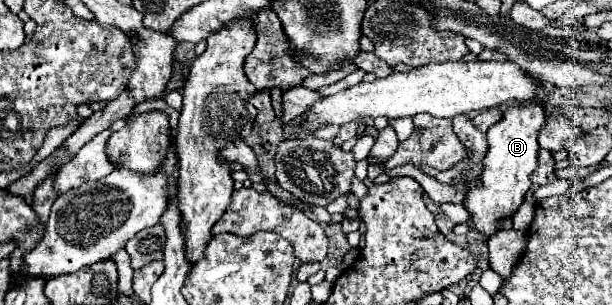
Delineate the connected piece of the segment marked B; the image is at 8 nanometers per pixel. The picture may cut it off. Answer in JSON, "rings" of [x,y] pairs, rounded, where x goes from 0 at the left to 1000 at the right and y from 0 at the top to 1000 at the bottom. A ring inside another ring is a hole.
{"rings":[[[882,292],[879,325],[869,338],[846,338],[833,344],[824,364],[824,390],[814,397],[797,423],[797,502],[791,515],[791,567],[788,567],[788,607],[778,607],[765,626],[765,646],[758,659],[758,679],[771,705],[771,738],[791,764],[804,770],[814,757],[817,731],[824,711],[833,711],[837,698],[846,692],[850,666],[856,659],[859,626],[866,620],[869,593],[866,574],[876,554],[879,534],[879,430],[886,423],[892,397],[892,370],[879,331],[886,331],[895,298]]]}

